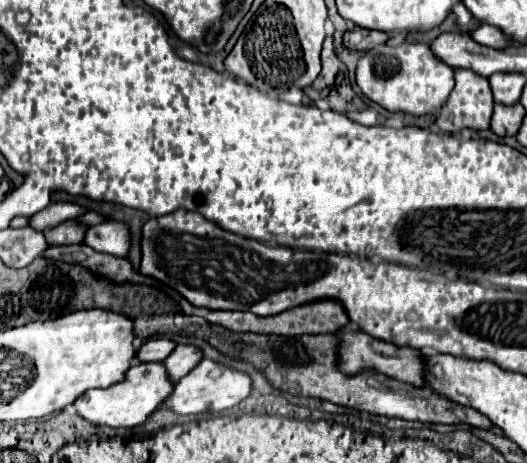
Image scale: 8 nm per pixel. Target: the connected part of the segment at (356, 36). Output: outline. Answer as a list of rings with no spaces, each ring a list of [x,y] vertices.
[[[352,29],[344,33],[344,47],[348,49],[356,49],[356,51],[368,51],[376,45],[386,43],[388,35],[382,31],[372,31],[372,29]]]

